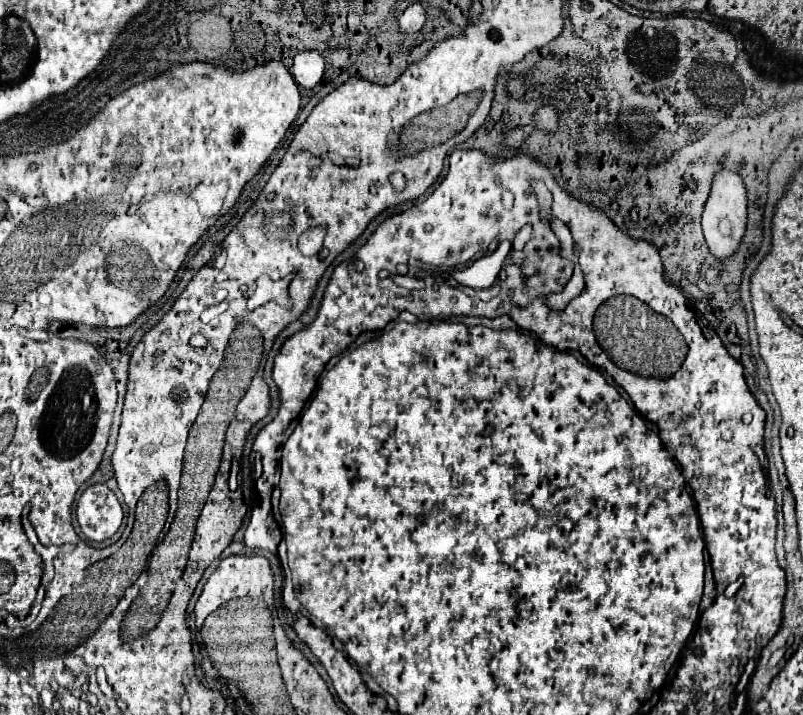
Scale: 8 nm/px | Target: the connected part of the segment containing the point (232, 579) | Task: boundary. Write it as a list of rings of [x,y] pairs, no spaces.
[[[231,555],[227,559],[223,559],[219,563],[219,567],[215,569],[215,573],[207,579],[203,593],[195,605],[195,623],[197,629],[201,627],[201,623],[205,621],[205,617],[209,613],[213,613],[219,605],[243,597],[243,595],[251,595],[251,597],[261,597],[265,603],[273,603],[273,573],[269,567],[269,561],[261,555],[255,557],[245,557],[245,555]]]

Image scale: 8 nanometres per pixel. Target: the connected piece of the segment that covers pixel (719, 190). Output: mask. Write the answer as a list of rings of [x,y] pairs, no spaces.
[[[721,167],[711,183],[711,193],[703,209],[703,233],[705,241],[715,257],[729,257],[737,251],[747,223],[747,187],[739,171]]]

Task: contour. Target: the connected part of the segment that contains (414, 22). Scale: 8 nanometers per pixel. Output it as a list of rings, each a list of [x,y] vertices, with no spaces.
[[[419,3],[409,5],[405,9],[405,13],[399,17],[399,33],[403,33],[403,35],[417,33],[423,27],[423,21],[425,21],[423,5],[419,5]]]

